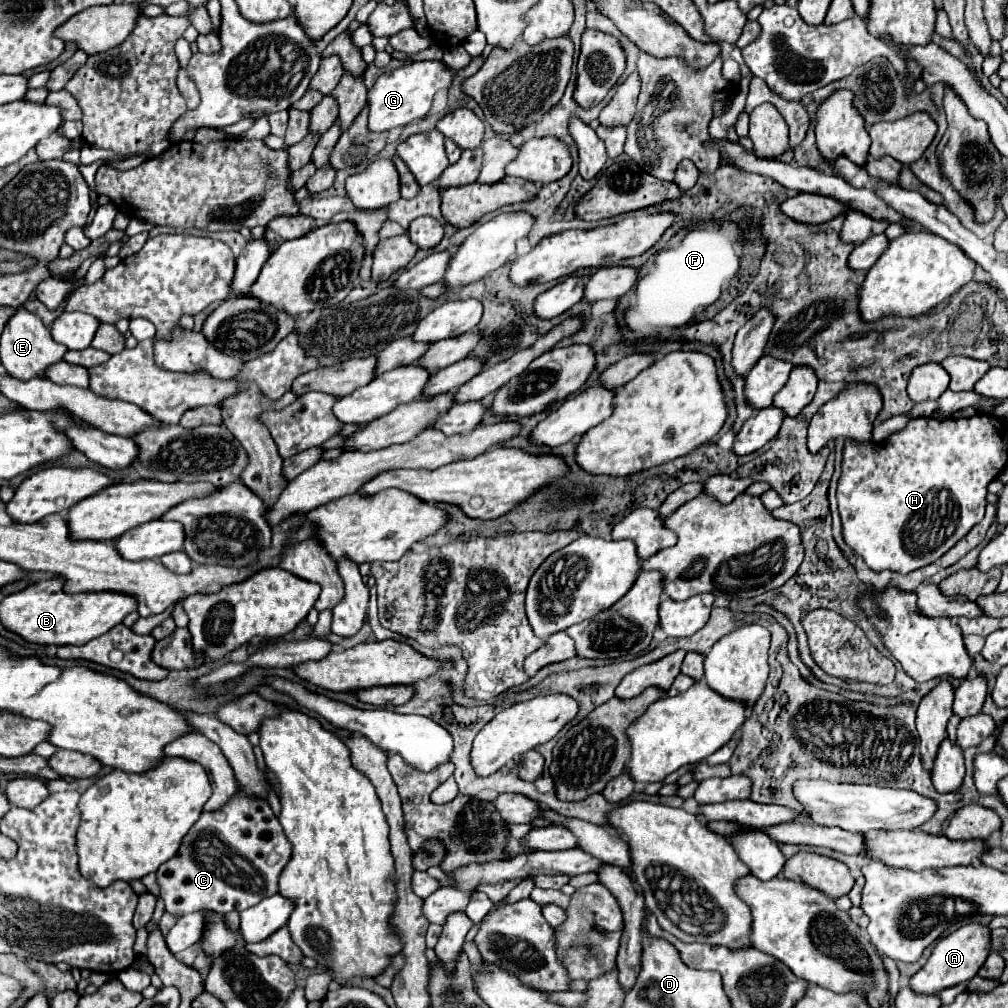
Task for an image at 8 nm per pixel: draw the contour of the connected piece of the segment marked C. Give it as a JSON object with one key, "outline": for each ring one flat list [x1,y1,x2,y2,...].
{"outline":[[243,792,235,794,235,800,221,808,219,812,203,812,191,832,183,838,183,844,167,864,163,864,157,872,157,882,161,886,161,898,169,914,183,916,199,910,213,910,219,914,227,914,231,910,241,912,245,908,255,906,267,896,277,894,277,880,287,862,291,860,291,842,287,840,279,820,271,812,269,804,263,800,247,800]]}

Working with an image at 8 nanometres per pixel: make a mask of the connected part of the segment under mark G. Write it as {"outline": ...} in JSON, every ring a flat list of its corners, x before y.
{"outline":[[407,62,401,68,395,68,387,74,381,74,375,86,367,92,369,106,369,132,383,132,395,126,407,126,411,122,419,122,431,110,433,94,441,88,449,88,453,78,453,70,449,70,443,62]]}

